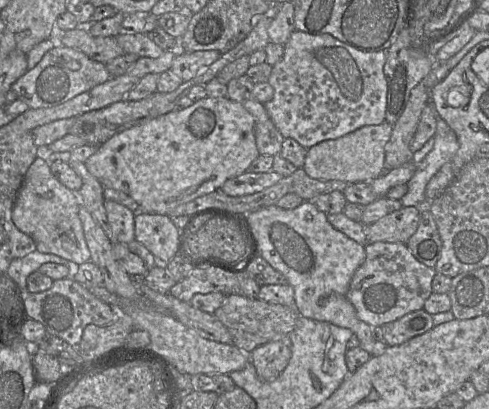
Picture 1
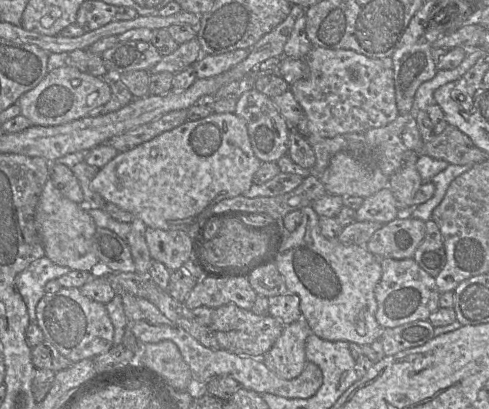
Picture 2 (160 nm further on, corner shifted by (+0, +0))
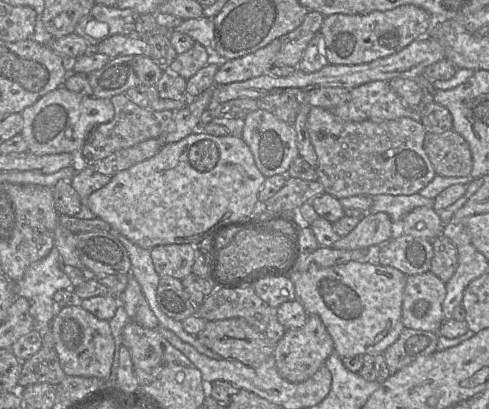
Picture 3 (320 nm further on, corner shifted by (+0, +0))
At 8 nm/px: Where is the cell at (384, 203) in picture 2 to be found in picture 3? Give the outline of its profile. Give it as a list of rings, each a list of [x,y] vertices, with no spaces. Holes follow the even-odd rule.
[[[366,213],[357,226],[332,247],[352,250],[381,246],[390,240],[391,234],[393,235],[393,221],[387,213]]]

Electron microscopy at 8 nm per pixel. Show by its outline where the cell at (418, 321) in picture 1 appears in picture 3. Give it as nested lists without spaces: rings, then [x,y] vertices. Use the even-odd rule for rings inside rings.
[[[405,328],[398,339],[383,352],[390,374],[396,373],[420,357],[435,352],[438,333]]]

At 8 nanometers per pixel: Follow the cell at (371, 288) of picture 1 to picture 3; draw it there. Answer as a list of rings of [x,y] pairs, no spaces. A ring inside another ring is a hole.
[[[434,273],[408,275],[402,302],[405,328],[439,332],[446,294],[445,283]]]

